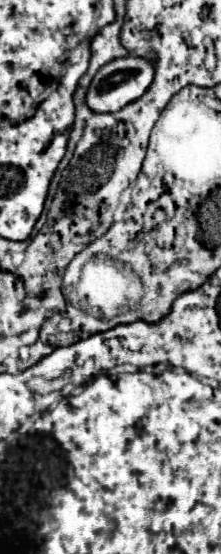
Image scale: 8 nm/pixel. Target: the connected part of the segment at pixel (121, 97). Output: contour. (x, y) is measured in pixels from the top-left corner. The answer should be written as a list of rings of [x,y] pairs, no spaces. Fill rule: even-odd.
[[[128,55],[122,59],[114,59],[106,63],[96,77],[92,79],[92,85],[86,95],[86,103],[90,105],[92,111],[96,113],[110,113],[110,111],[120,111],[128,103],[134,103],[134,99],[140,99],[150,83],[154,81],[154,61],[142,59],[136,55]]]

